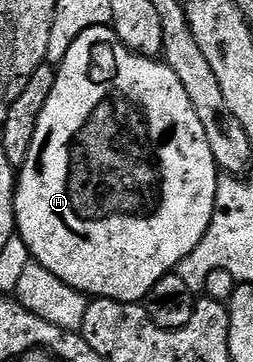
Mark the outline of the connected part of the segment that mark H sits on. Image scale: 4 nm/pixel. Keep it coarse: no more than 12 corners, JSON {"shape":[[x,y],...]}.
{"shape":[[84,29],[16,175],[31,260],[141,304],[218,163],[180,77]]}

